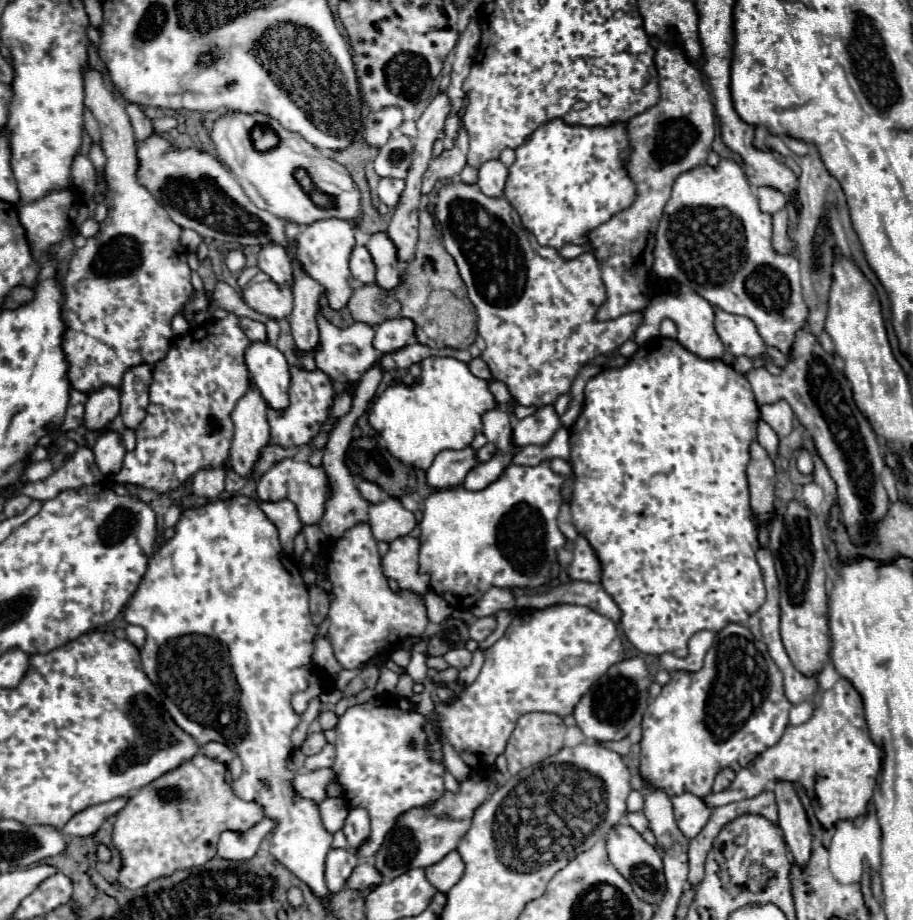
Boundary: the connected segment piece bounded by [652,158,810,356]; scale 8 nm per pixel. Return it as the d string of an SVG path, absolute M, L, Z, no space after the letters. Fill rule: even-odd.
M720 160L716 168L698 166L684 172L672 190L664 214L656 232L654 266L652 272L660 278L676 278L682 286L698 292L710 304L750 318L758 334L768 346L778 348L784 356L790 356L794 348L794 336L808 326L808 306L802 300L800 266L794 256L778 254L772 248L772 216L760 210L758 198L748 184L744 168L736 160Z

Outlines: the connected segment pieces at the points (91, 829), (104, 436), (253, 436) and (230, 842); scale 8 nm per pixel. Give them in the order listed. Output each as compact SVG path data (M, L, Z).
M114 798L110 802L102 802L102 804L94 804L90 808L84 808L82 812L74 814L68 824L62 828L62 834L66 836L90 836L94 834L102 822L108 818L108 816L114 816L118 814L126 804L128 804L130 798Z
M114 430L100 432L92 450L94 450L96 464L102 474L108 476L108 472L118 472L122 468L126 448L124 448L122 436L118 432L114 432Z
M252 384L232 412L236 436L230 450L230 468L242 478L254 476L254 464L262 448L270 444L270 426L266 424L266 404Z
M266 818L264 822L256 824L248 832L224 832L218 842L218 858L234 860L234 862L246 862L252 860L258 852L258 846L262 838L274 828L274 820Z

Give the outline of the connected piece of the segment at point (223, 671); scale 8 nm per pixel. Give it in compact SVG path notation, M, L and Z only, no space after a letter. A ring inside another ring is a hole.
M232 496L228 500L214 500L214 502L204 504L200 508L188 508L176 524L174 538L170 538L162 548L158 548L154 552L154 556L150 558L150 564L148 564L148 570L146 570L144 578L142 578L138 590L134 592L134 596L130 598L130 602L124 610L124 618L126 618L128 624L136 624L136 626L142 626L146 630L146 644L140 650L142 668L144 668L146 676L152 680L152 684L156 686L156 690L164 696L164 700L168 700L168 702L164 702L164 706L170 712L170 716L174 718L174 722L182 730L186 730L190 736L194 736L198 744L206 744L210 740L216 740L216 742L222 742L222 744L230 746L230 750L234 750L240 756L240 760L244 764L244 770L242 770L242 776L232 784L234 794L242 800L258 802L260 806L264 806L266 816L270 816L278 822L278 826L274 830L274 836L270 840L272 856L280 864L284 864L290 872L294 872L304 884L308 884L308 888L314 892L314 896L324 900L330 894L330 890L326 888L326 880L324 880L324 860L326 860L326 854L328 854L330 844L332 844L332 834L326 832L326 828L322 826L316 802L302 800L302 798L296 796L292 784L288 784L292 780L292 774L286 768L286 758L290 758L290 754L294 750L294 744L292 744L290 736L292 736L294 728L302 722L302 716L294 712L290 700L296 692L302 692L302 690L308 688L308 680L314 674L312 654L314 654L314 644L316 644L316 634L318 634L318 626L312 622L312 616L310 616L310 610L308 610L308 588L304 586L300 568L294 564L294 572L292 572L292 568L288 568L288 562L290 560L284 560L276 526L266 518L266 514L260 510L256 500L246 498L246 496ZM228 670L232 670L236 682L224 680L224 678L232 678L232 676L226 676L226 674L230 674ZM212 694L214 696L218 694L220 700L224 700L226 704L230 702L230 706L234 706L234 708L212 708Z

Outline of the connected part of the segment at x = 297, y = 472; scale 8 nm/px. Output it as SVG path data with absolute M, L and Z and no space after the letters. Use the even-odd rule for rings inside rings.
M288 458L274 464L274 468L262 474L262 478L258 480L258 496L262 502L290 500L296 504L302 524L318 524L320 518L324 516L326 500L330 498L330 478L326 476L326 470L322 466L310 466L308 462Z

